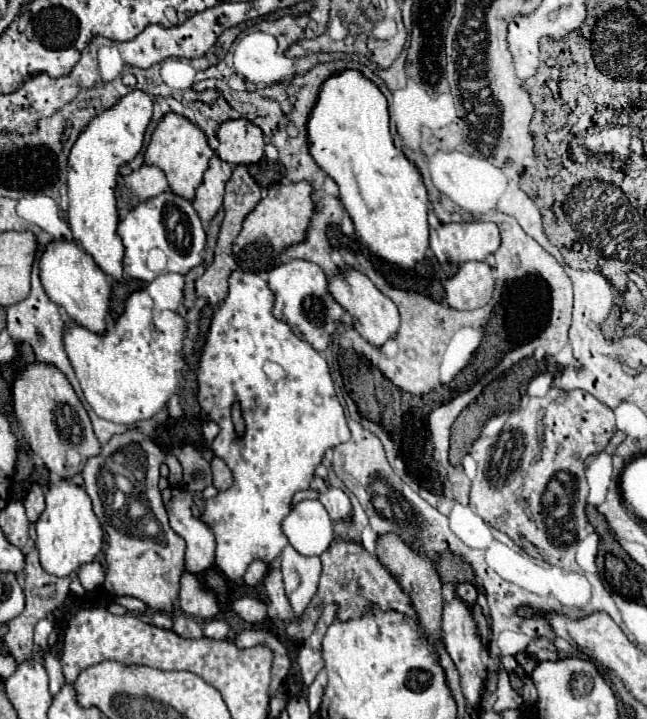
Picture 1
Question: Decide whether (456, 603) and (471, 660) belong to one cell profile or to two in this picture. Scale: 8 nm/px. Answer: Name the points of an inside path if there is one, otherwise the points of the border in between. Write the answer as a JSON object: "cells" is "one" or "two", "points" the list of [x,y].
{"cells":"one","points":[[462,642]]}

